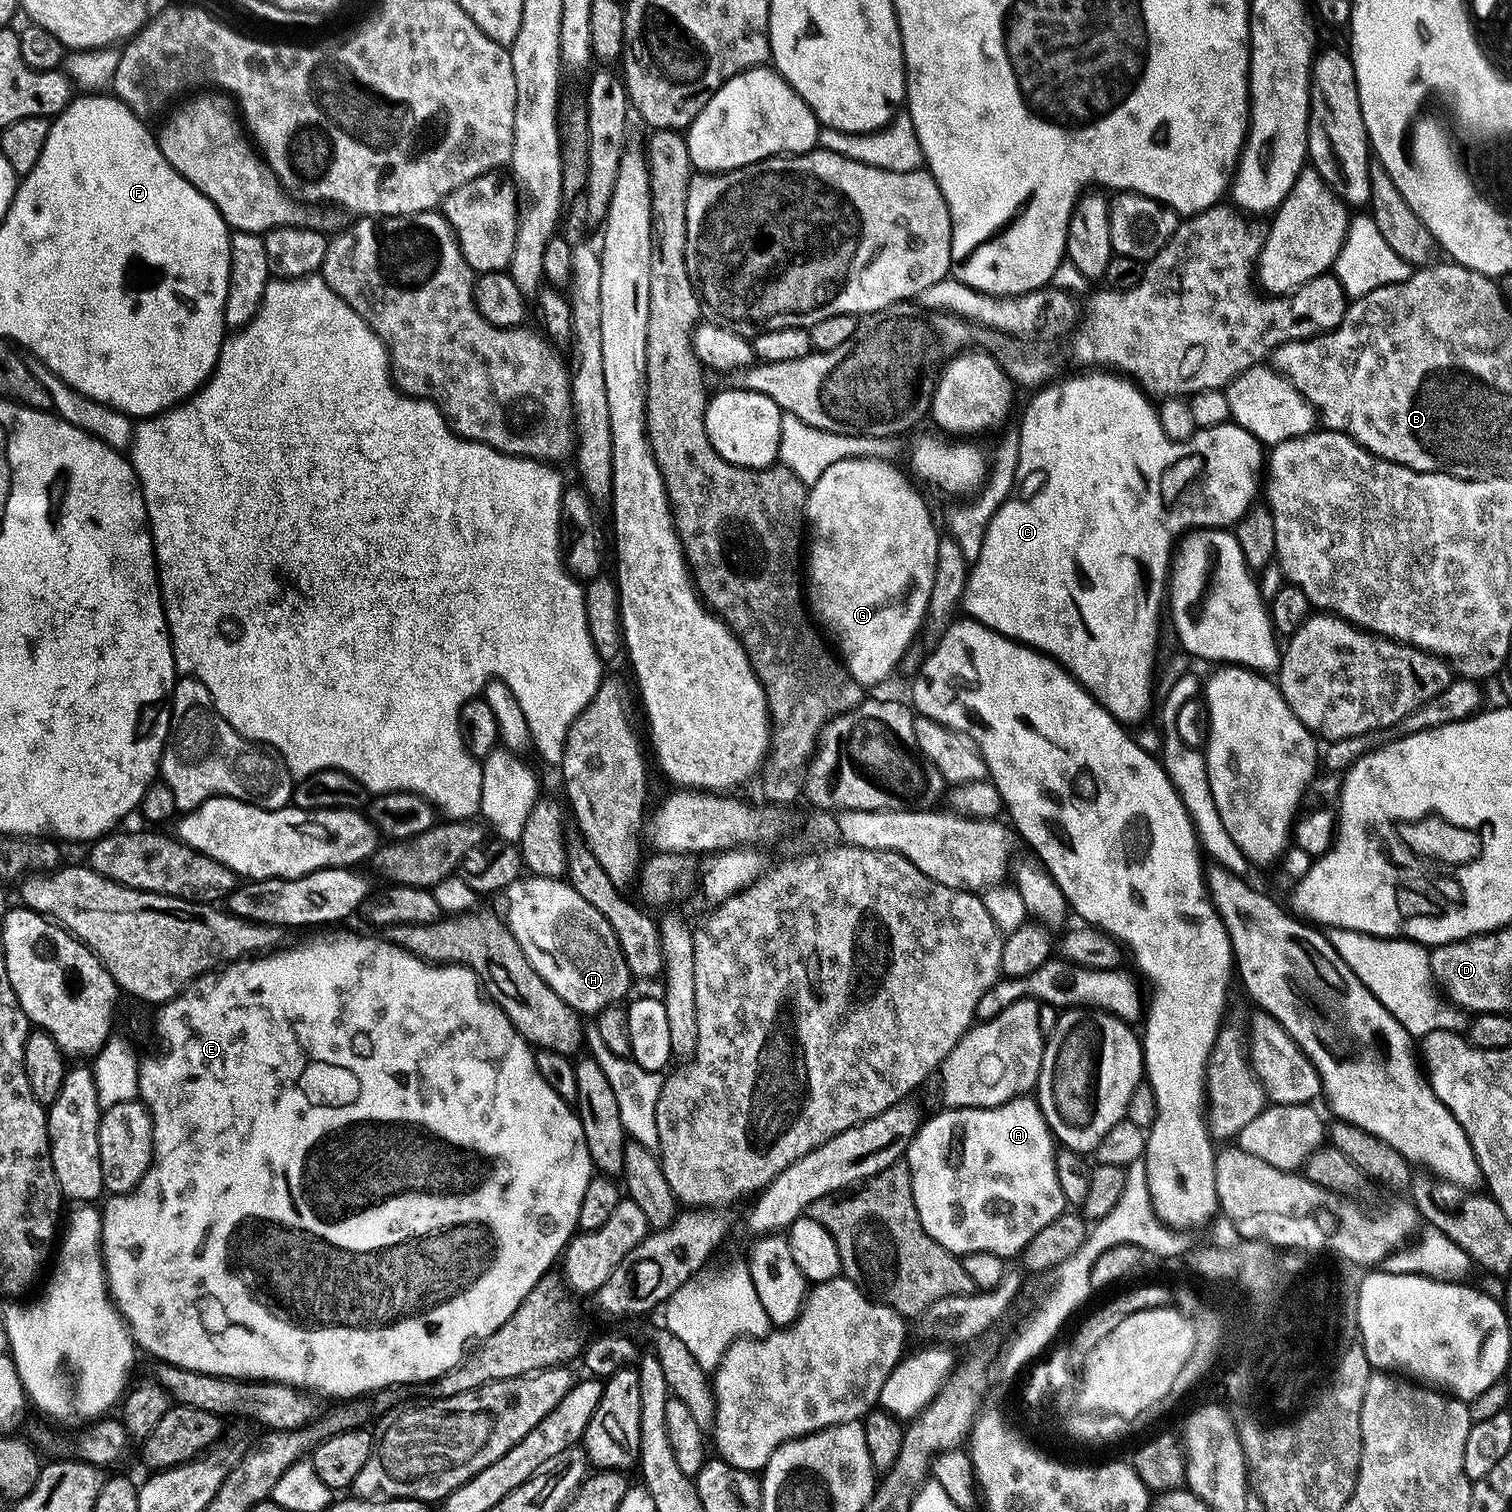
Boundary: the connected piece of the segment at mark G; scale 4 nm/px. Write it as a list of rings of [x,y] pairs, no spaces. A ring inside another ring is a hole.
[[[856,456],[853,460],[834,462],[834,466],[828,467],[826,474],[822,474],[822,478],[818,478],[818,482],[814,482],[807,489],[806,524],[810,529],[810,536],[812,532],[812,541],[809,544],[807,541],[806,544],[806,604],[814,617],[815,623],[829,637],[832,635],[837,640],[834,648],[844,667],[847,668],[848,675],[865,686],[882,683],[895,670],[896,666],[898,668],[901,665],[906,653],[909,651],[908,646],[916,636],[916,631],[919,633],[925,623],[928,603],[930,602],[934,568],[938,559],[938,544],[942,536],[939,531],[936,532],[936,524],[932,521],[932,512],[928,509],[928,504],[924,501],[923,494],[919,492],[921,489],[907,475],[905,476],[887,459]]]

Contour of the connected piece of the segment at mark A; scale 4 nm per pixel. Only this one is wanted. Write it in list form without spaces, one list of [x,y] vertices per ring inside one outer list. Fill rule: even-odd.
[[[1027,1095],[1017,1096],[1015,1100],[1007,1100],[1005,1104],[1000,1104],[997,1108],[953,1108],[943,1110],[937,1116],[932,1116],[921,1123],[912,1143],[907,1148],[906,1163],[912,1171],[912,1197],[914,1206],[918,1210],[918,1218],[930,1234],[933,1245],[939,1246],[945,1253],[960,1254],[972,1252],[992,1252],[994,1255],[1003,1258],[1020,1254],[1024,1247],[1043,1227],[1049,1226],[1060,1215],[1066,1212],[1066,1201],[1063,1196],[1062,1187],[1058,1182],[1058,1170],[1056,1169],[1057,1141],[1054,1139],[1051,1130],[1048,1129],[1047,1122],[1044,1121],[1044,1115],[1040,1105],[1035,1099]],[[952,1128],[960,1128],[960,1140],[952,1141]],[[954,1151],[962,1152],[962,1158],[954,1162]]]

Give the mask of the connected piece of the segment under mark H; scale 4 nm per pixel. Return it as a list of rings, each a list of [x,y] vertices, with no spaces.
[[[528,874],[512,881],[503,890],[502,897],[507,901],[504,921],[514,934],[515,941],[522,947],[526,960],[567,1005],[579,1015],[594,1016],[597,1012],[623,1001],[621,999],[630,988],[632,975],[621,944],[606,916],[599,913],[582,894],[578,894],[572,884],[557,877]]]

